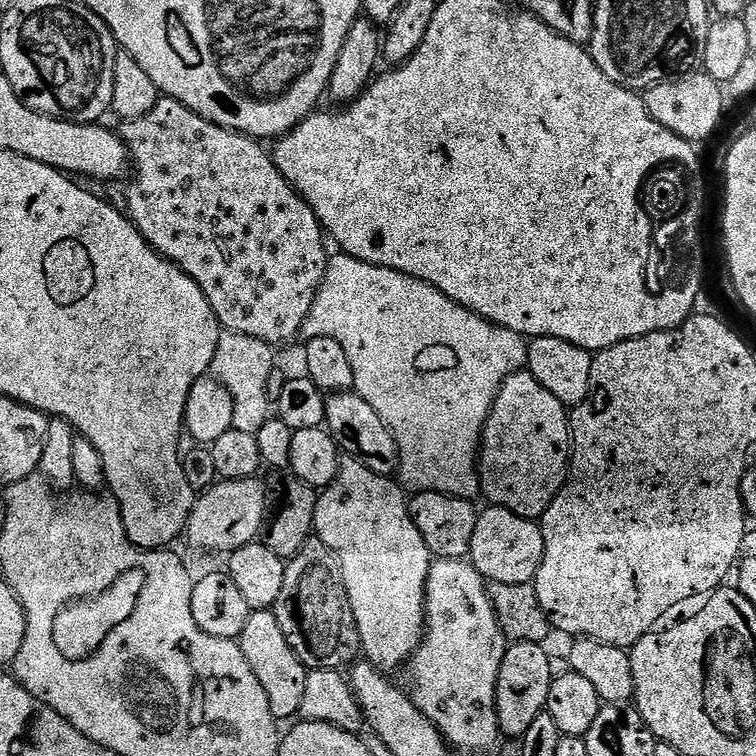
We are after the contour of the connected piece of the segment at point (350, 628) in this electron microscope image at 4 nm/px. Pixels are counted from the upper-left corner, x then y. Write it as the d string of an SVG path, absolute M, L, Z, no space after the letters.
M309 539L301 552L287 561L282 594L278 594L274 611L278 626L282 626L282 634L286 634L286 642L290 642L305 668L344 670L361 655L358 622L344 580L340 577L336 557L320 539Z

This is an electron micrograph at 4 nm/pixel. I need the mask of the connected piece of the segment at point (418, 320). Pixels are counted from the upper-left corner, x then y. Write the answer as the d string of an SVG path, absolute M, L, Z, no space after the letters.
M343 254L333 255L329 259L328 270L314 300L314 306L304 323L302 336L305 341L313 340L319 336L334 338L334 342L339 342L342 345L342 350L346 350L346 358L350 358L350 366L354 366L354 391L362 398L366 398L366 402L370 402L370 406L374 406L378 418L382 418L382 422L386 422L386 426L396 436L396 442L401 451L398 480L409 493L437 492L470 501L475 501L481 495L478 457L480 441L484 435L484 424L488 421L488 415L492 412L494 402L498 398L506 378L521 371L528 363L529 341L525 337L519 336L514 330L506 330L502 326L492 324L476 312L463 308L461 304L455 304L434 286L430 286L418 278L410 278L410 274L374 266L370 262L362 262L358 258Z

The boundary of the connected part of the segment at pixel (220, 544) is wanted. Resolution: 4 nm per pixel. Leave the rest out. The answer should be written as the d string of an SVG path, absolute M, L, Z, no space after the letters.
M260 478L220 480L209 492L201 491L197 495L196 505L188 519L186 540L194 547L205 548L208 552L237 552L261 535L269 512L268 492Z

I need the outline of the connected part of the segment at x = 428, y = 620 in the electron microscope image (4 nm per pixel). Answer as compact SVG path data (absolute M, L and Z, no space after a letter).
M437 559L428 572L428 581L424 591L424 638L416 647L416 652L407 665L406 673L408 672L409 678L412 679L412 688L410 687L412 701L416 703L418 710L422 710L422 714L426 714L426 718L430 718L430 722L434 722L436 729L442 733L453 749L459 750L461 748L464 752L484 752L487 748L495 746L496 739L501 739L502 733L498 722L498 710L496 709L496 687L498 686L498 674L502 670L504 651L508 648L509 643L510 641L504 636L502 626L499 625L495 606L492 604L489 585L484 577L478 574L476 567L467 559Z

